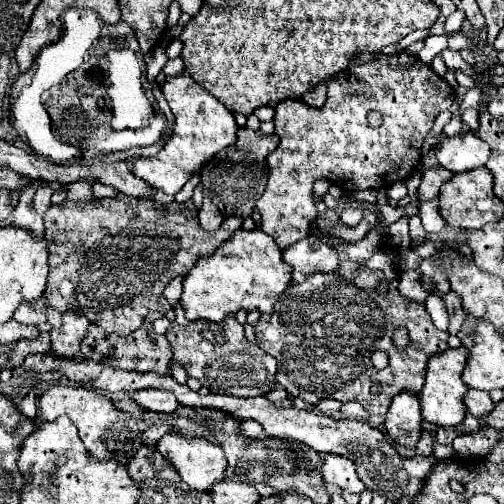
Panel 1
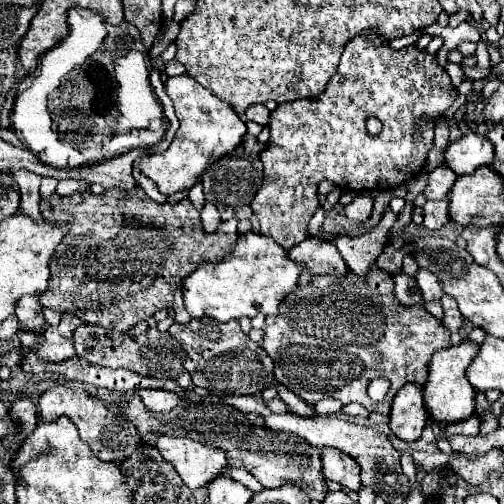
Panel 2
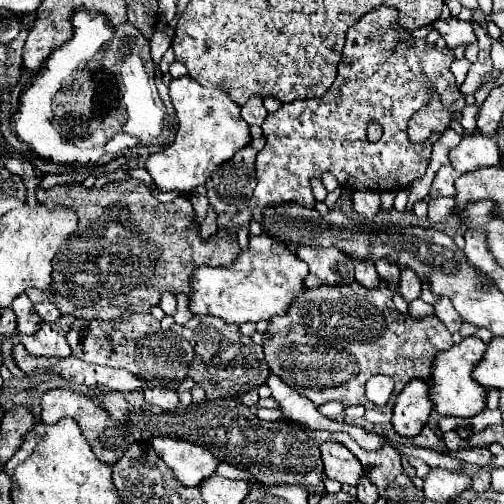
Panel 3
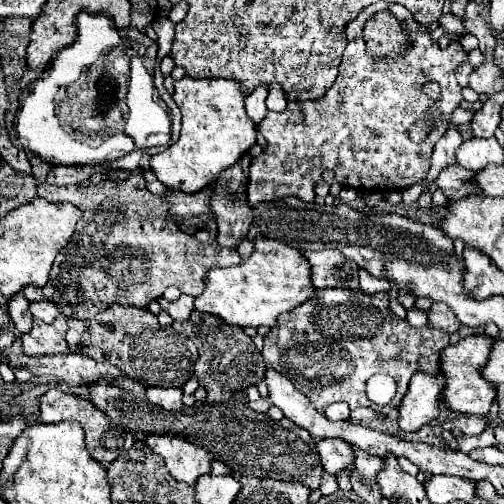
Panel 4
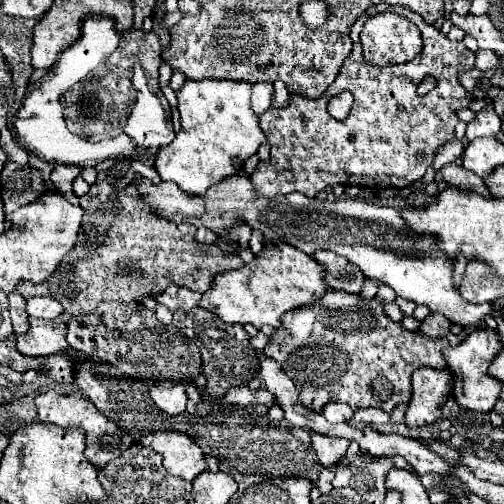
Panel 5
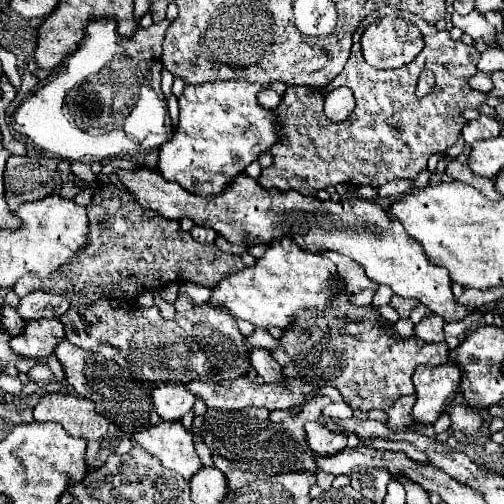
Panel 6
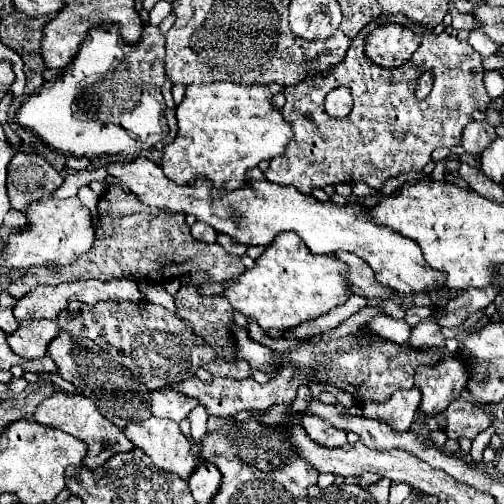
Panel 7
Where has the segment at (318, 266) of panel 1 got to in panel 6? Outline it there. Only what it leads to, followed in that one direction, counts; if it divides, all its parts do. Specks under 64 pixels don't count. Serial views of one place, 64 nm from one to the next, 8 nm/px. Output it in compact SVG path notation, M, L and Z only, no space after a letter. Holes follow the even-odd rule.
M326 252L326 256L338 266L338 276L340 276L340 282L344 284L346 292L354 294L354 292L360 292L360 290L378 290L378 284L374 280L370 280L364 272L364 268L356 262L356 260L350 260L348 256L342 256L338 252Z

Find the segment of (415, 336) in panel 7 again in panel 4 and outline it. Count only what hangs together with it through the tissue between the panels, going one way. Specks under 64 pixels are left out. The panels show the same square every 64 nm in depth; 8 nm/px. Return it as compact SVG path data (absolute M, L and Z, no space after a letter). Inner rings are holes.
M432 304L428 312L428 326L452 334L460 328L460 322L456 320L456 316L452 316L450 308L444 308L444 304Z

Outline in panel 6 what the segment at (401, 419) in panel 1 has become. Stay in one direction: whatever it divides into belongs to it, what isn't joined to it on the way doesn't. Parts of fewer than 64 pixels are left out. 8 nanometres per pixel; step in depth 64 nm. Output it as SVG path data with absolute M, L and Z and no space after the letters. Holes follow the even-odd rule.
M446 362L436 368L420 366L416 368L412 380L418 398L412 408L412 416L416 422L432 424L444 412L444 408L460 396L462 372L454 362Z

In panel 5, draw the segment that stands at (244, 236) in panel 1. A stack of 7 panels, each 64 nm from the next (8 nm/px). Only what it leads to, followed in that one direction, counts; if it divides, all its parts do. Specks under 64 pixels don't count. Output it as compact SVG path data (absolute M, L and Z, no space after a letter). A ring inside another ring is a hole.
M266 242L264 250L250 264L218 274L200 306L216 312L228 324L252 324L258 330L266 324L280 328L280 320L288 310L314 304L326 290L324 264L318 264L318 260L286 242Z

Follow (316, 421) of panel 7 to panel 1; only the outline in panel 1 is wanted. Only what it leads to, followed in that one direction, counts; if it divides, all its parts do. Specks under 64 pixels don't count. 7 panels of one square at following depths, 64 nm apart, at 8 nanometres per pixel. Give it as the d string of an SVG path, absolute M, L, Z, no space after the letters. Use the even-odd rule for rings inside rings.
M324 454L324 464L322 464L322 476L326 482L332 482L336 486L340 486L342 490L348 492L356 492L360 494L366 486L362 484L362 480L356 474L356 466L352 464L352 460L338 456L338 454Z

